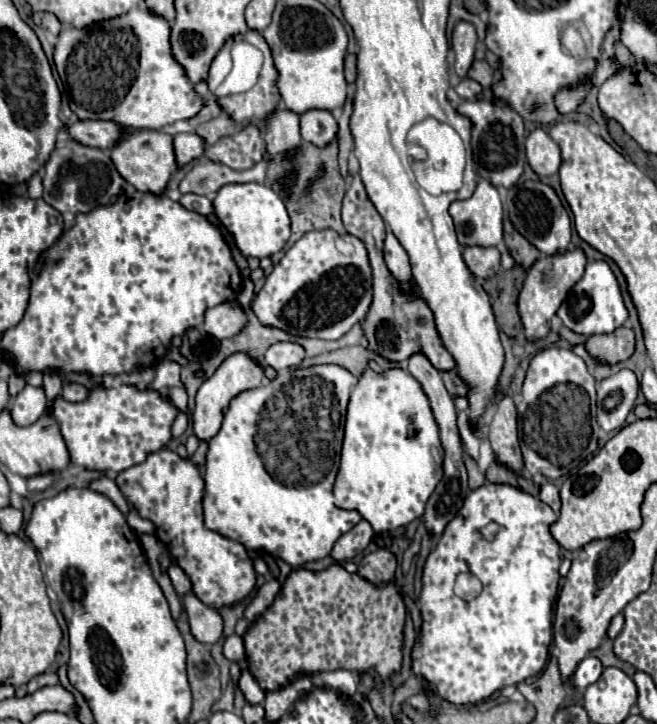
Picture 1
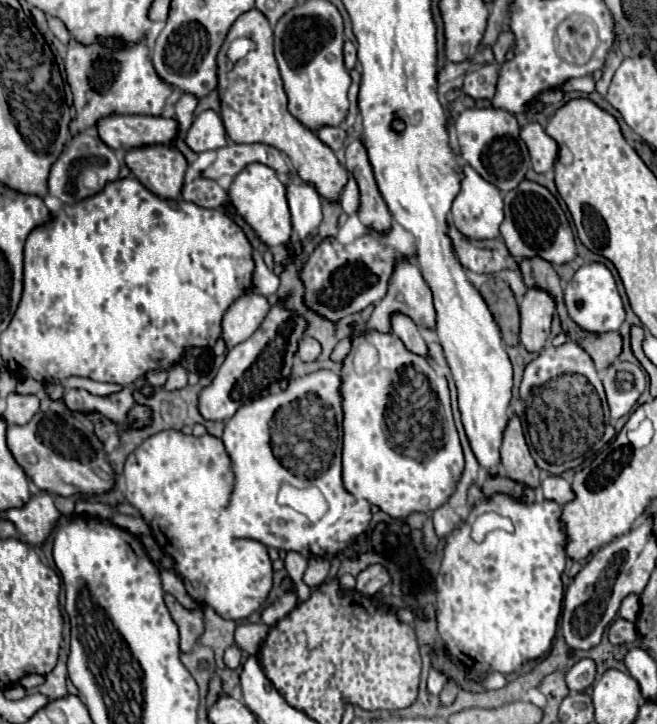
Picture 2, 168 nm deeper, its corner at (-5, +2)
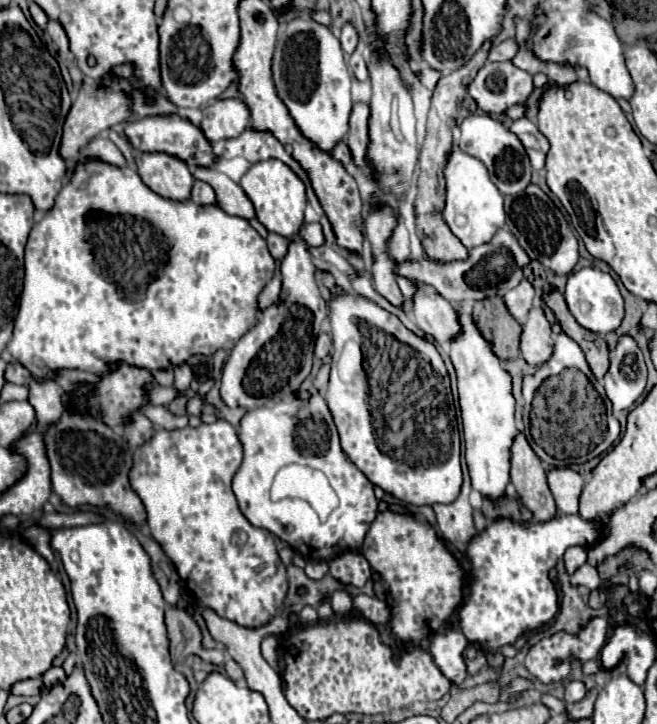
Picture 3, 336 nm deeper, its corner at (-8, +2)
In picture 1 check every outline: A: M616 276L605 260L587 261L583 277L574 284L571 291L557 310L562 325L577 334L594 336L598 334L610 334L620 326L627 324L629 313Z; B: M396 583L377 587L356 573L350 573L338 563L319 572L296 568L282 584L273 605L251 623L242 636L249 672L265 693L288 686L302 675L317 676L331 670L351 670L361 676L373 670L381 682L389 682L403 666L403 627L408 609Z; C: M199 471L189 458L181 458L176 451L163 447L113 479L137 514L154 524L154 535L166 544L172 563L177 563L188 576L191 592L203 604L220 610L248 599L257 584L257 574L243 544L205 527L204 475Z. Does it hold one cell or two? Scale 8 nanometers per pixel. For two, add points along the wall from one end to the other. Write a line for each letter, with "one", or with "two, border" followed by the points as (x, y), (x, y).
A: one
B: one
C: one

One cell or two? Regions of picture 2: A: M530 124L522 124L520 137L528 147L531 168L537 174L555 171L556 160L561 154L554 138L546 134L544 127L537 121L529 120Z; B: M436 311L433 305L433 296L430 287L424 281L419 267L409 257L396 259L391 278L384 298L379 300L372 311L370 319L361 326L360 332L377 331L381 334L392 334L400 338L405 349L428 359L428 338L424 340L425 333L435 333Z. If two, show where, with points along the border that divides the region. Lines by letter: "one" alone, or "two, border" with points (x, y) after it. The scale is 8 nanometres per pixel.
A: one
B: two, border (425, 332), (404, 313), (397, 312), (390, 321), (390, 327), (395, 334)

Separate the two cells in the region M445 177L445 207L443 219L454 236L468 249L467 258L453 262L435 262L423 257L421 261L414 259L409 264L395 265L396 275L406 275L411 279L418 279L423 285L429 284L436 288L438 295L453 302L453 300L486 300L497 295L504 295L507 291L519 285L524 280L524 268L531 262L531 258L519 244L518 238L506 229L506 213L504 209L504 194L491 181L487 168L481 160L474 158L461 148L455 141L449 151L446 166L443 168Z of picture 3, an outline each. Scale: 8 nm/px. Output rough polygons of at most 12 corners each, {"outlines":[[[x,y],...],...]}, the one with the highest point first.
{"outlines":[[[455,141],[443,219],[466,249],[506,227],[504,194]],[[508,229],[467,258],[395,265],[453,300],[519,285],[531,258]]]}

